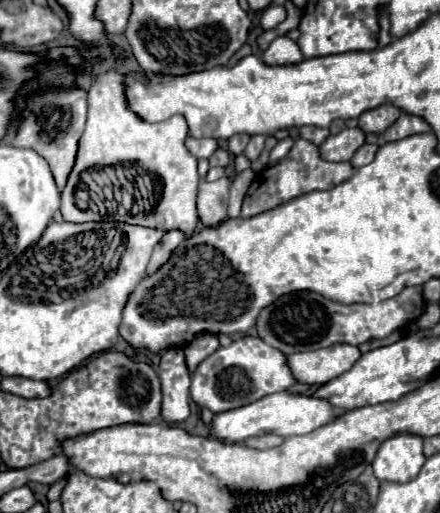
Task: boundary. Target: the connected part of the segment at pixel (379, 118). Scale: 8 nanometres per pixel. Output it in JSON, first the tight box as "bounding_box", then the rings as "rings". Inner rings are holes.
{"bounding_box":[358,104,400,134],"rings":[[[384,104],[384,106],[378,106],[374,110],[368,110],[364,112],[360,118],[358,118],[358,128],[362,132],[372,132],[372,134],[382,134],[390,124],[394,124],[400,116],[400,108],[392,106],[392,104]]]}

